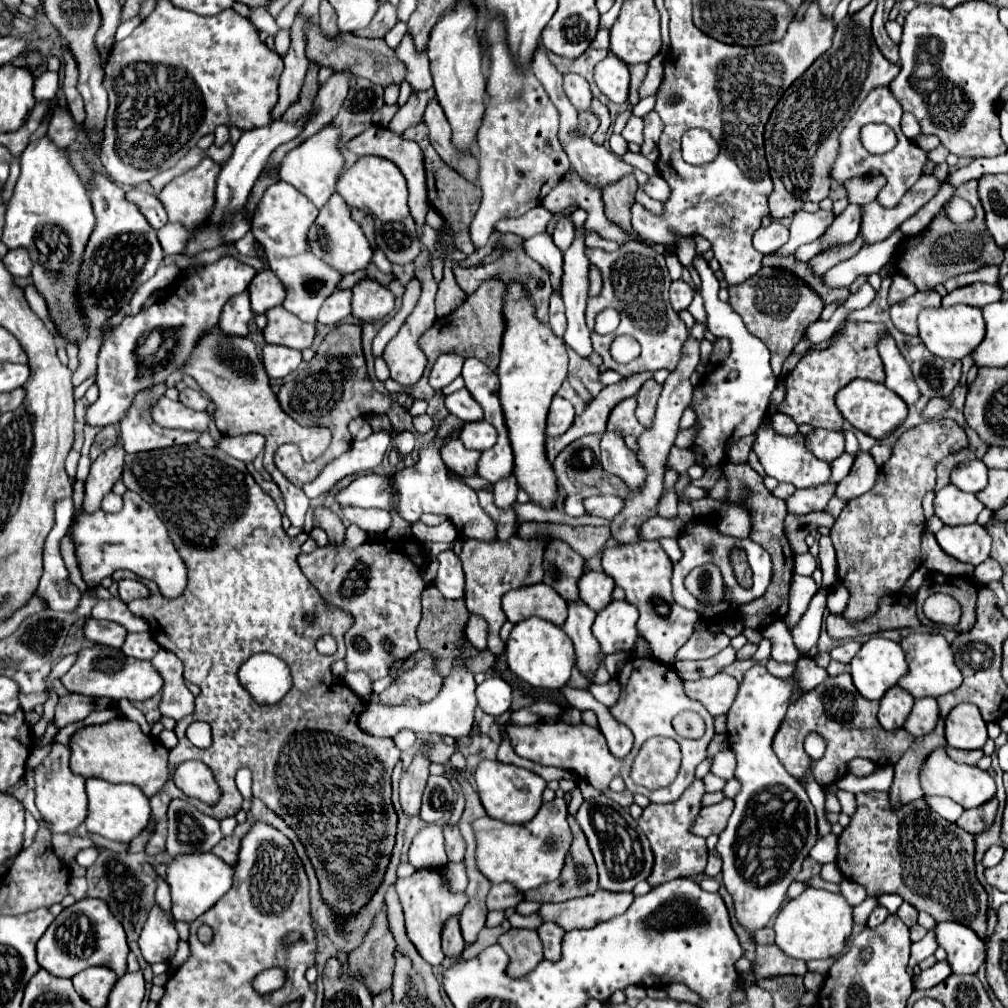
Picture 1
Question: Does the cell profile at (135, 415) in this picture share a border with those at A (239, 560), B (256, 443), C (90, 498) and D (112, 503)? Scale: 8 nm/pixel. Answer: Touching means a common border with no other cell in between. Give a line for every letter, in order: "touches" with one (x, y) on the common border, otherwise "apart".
A: touches (161, 448)
B: apart
C: touches (123, 448)
D: apart

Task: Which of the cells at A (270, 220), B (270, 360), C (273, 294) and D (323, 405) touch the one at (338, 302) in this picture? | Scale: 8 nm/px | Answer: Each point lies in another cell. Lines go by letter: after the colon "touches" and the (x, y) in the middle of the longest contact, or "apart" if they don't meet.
A: touches (323, 303)
B: apart
C: apart
D: touches (339, 323)

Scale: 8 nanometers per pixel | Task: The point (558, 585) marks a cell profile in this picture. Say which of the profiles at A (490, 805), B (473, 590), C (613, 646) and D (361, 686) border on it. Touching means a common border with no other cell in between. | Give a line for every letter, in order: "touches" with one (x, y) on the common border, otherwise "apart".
A: apart
B: touches (543, 561)
C: apart
D: apart

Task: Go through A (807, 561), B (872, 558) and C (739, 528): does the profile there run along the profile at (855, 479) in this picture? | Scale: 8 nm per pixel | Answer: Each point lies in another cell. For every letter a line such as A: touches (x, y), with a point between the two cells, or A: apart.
A: apart
B: touches (868, 490)
C: apart

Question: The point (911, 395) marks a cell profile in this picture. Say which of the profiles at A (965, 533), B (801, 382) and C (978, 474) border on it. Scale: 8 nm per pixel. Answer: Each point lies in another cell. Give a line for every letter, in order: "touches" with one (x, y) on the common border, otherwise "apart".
A: apart
B: touches (880, 356)
C: apart

